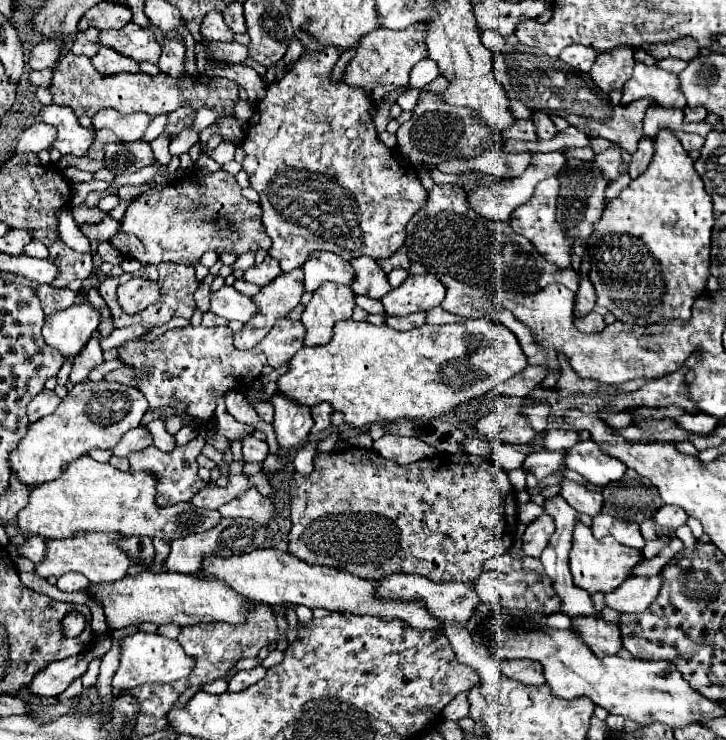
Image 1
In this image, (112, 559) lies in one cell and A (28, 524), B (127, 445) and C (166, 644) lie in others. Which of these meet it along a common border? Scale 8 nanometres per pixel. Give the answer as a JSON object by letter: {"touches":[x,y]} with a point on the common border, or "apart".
{"A":{"touches":[89,533]},"B":"apart","C":"apart"}

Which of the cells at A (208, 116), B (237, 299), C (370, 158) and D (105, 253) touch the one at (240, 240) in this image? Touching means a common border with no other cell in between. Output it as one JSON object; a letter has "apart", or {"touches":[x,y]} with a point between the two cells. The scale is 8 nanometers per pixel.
{"A":"apart","B":"apart","C":{"touches":[264,227]},"D":{"touches":[117,249]}}

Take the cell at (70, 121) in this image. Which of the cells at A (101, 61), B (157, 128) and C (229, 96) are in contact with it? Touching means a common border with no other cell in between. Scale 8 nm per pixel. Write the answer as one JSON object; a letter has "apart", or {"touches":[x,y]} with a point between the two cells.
{"A":"apart","B":"apart","C":{"touches":[68,106]}}

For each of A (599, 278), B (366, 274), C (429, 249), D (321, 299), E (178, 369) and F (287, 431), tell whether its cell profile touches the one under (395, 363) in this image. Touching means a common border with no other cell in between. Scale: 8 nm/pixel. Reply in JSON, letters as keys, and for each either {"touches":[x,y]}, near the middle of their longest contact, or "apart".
{"A":"apart","B":"apart","C":{"touches":[510,330]},"D":{"touches":[332,334]},"E":{"touches":[295,353]},"F":{"touches":[291,400]}}

